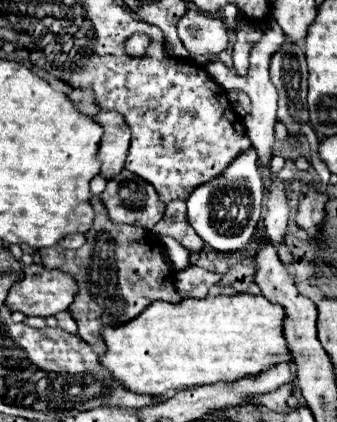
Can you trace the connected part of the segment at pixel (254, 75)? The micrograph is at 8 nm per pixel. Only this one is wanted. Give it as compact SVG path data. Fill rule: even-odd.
M270 16L268 20L264 20L262 24L262 38L255 43L250 53L250 66L246 76L238 76L232 70L228 70L222 62L210 62L206 64L208 74L212 76L212 80L216 80L216 84L220 84L222 88L236 88L236 90L244 90L250 100L252 100L252 114L248 114L244 118L244 126L246 126L246 134L252 140L252 146L258 150L258 166L262 172L270 172L270 152L274 146L274 122L276 122L276 88L270 82L270 72L268 72L268 64L270 58L276 54L276 48L280 48L280 44L284 44L286 36L282 32L282 28L276 24L276 20Z

